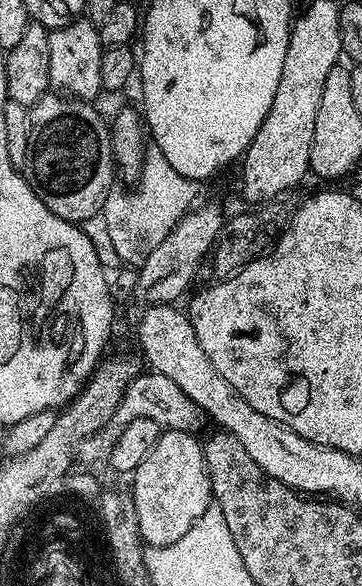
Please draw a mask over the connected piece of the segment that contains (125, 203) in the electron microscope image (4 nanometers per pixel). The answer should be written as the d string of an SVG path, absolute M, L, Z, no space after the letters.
M149 146L134 192L124 192L121 188L125 189L121 186L114 187L105 199L105 232L109 235L109 244L113 247L114 254L123 263L140 266L198 203L198 185L176 172L156 146Z

